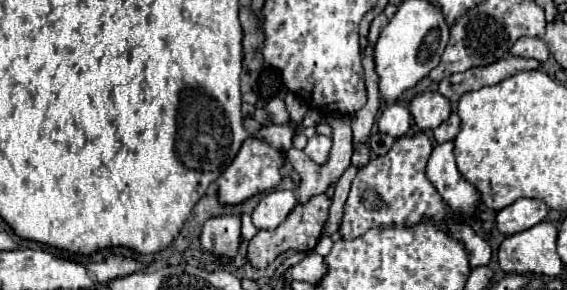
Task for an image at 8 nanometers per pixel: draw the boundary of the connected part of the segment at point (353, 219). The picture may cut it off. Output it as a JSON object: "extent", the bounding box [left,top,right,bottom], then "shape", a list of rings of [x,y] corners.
{"extent":[341,134,447,240],"shape":[[[427,134],[405,136],[405,138],[399,138],[385,156],[371,158],[369,164],[365,164],[359,170],[359,174],[353,180],[349,198],[345,202],[345,216],[343,216],[343,222],[341,222],[341,234],[343,234],[345,240],[357,238],[373,226],[381,226],[381,228],[403,226],[403,224],[411,226],[411,224],[415,224],[415,222],[419,222],[421,218],[427,218],[427,216],[431,216],[435,220],[443,220],[443,216],[447,214],[447,206],[441,200],[439,192],[433,188],[433,184],[425,176],[425,156],[431,156],[431,150],[433,150],[433,142]]]}

